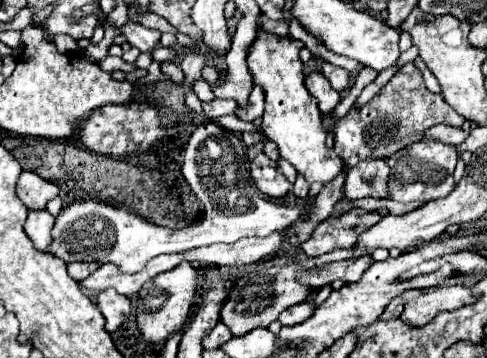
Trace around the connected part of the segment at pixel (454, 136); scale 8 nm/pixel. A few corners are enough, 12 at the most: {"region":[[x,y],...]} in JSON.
{"region":[[450,125],[426,129],[422,141],[458,145],[468,133]]}

